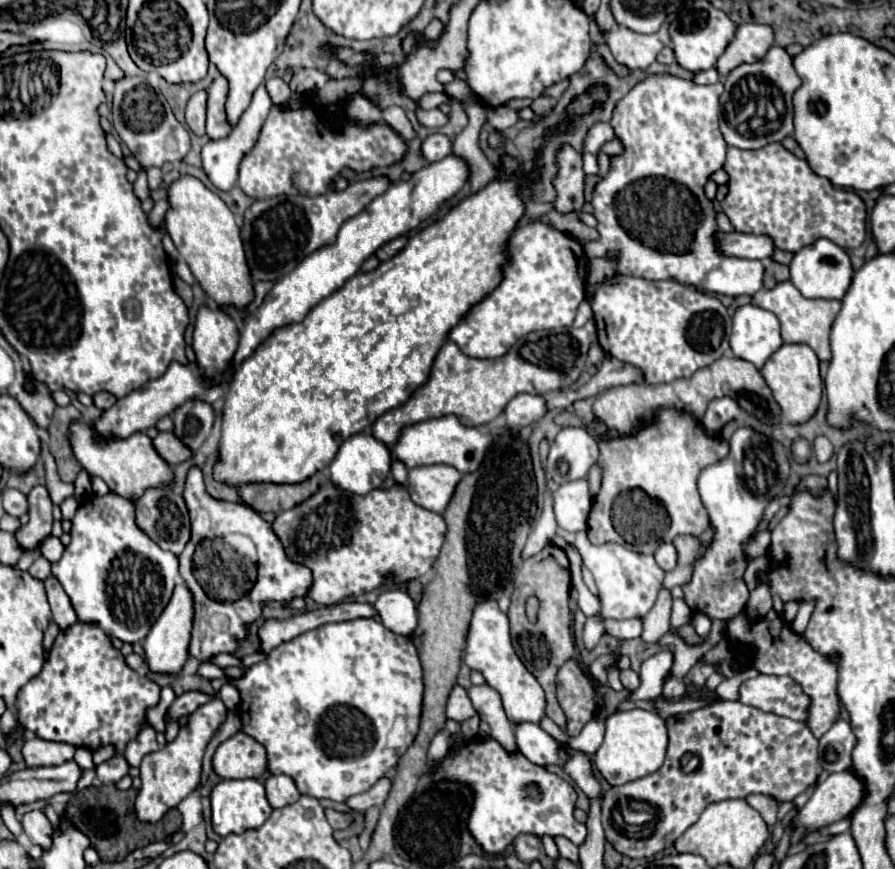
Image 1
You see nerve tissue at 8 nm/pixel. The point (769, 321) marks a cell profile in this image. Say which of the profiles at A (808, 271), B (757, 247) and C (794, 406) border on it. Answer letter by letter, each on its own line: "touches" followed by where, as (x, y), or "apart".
A: apart
B: apart
C: touches (771, 355)

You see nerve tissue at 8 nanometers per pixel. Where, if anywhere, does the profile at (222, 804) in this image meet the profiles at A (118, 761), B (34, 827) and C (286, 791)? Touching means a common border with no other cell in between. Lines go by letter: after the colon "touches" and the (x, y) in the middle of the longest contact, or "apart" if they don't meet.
A: apart
B: apart
C: touches (267, 797)

